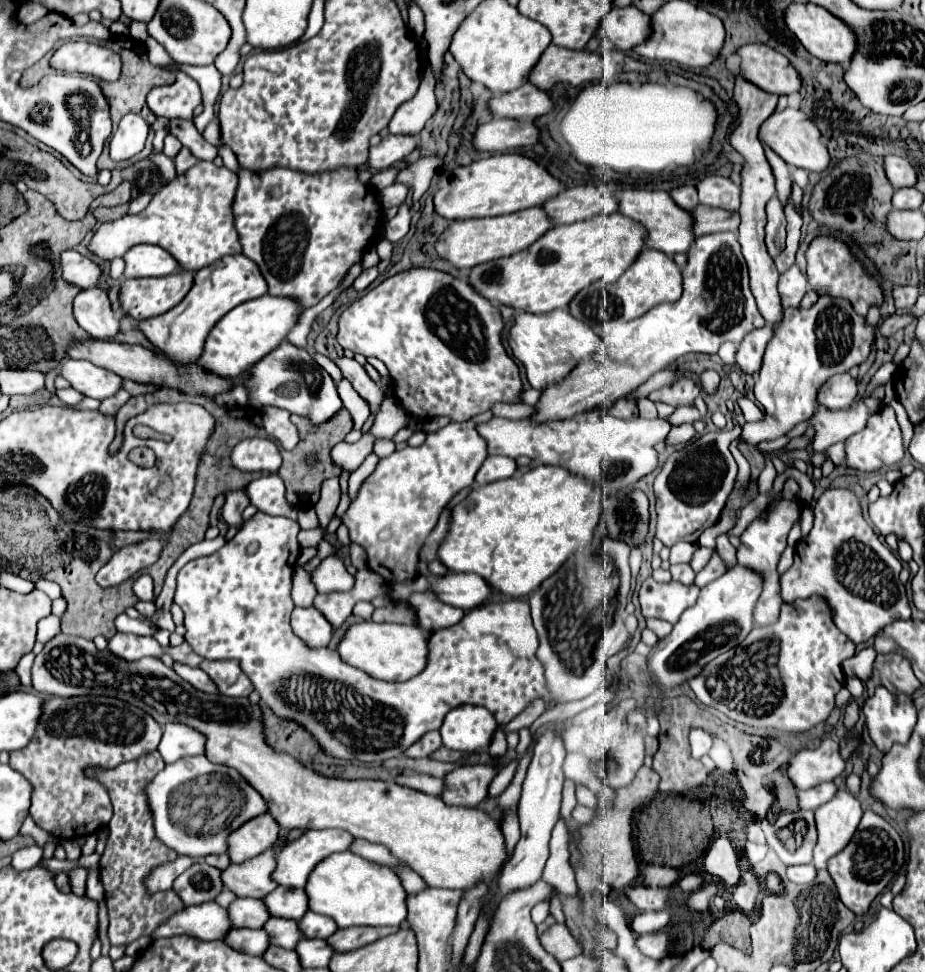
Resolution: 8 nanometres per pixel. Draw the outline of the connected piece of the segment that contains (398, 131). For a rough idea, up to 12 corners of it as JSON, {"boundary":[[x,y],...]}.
{"boundary":[[428,67],[418,93],[398,107],[392,135],[418,135],[438,109],[436,79]]}

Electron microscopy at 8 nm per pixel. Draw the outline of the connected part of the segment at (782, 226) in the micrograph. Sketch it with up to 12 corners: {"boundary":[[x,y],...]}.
{"boundary":[[772,197],[766,206],[766,246],[778,257],[786,241],[782,203]]}

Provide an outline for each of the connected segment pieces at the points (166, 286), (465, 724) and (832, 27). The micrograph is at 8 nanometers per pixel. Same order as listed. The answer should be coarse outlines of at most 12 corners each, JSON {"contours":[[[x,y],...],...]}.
{"contours":[[[192,271],[122,279],[128,317],[148,319],[180,303]],[[480,705],[444,717],[446,747],[474,753],[490,745],[498,723]],[[794,1],[784,23],[814,57],[846,65],[856,37],[830,11]]]}

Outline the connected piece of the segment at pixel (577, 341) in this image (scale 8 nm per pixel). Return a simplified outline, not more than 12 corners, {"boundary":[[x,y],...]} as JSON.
{"boundary":[[566,309],[518,313],[508,341],[530,385],[560,383],[600,337]]}

